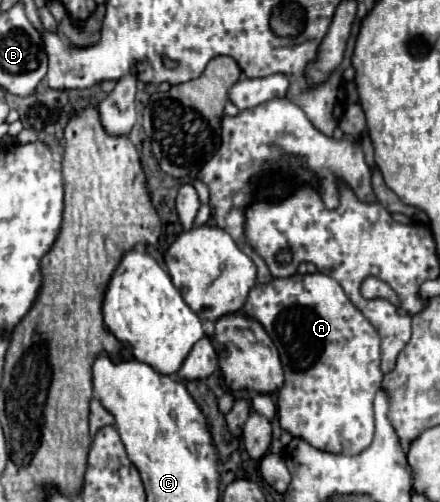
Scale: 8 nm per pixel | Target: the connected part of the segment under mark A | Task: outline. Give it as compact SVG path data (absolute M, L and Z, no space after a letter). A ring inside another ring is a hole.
M322 272L276 278L268 284L254 286L242 312L264 326L280 352L286 376L286 382L278 392L280 426L292 436L300 436L314 448L326 452L356 454L368 448L374 436L372 402L382 384L380 336L364 314L352 306L340 284Z

